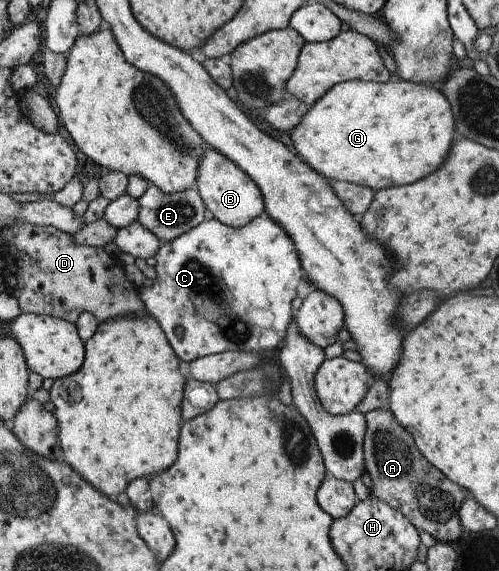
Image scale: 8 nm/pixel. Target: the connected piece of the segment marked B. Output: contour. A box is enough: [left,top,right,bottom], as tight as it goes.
[195,147,265,228]

